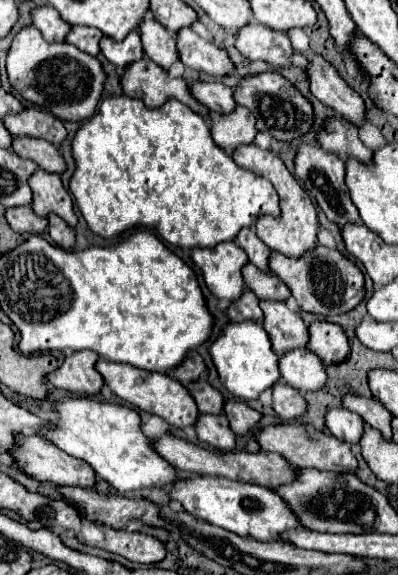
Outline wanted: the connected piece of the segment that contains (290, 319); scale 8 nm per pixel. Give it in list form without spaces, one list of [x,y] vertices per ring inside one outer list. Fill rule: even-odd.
[[[268,300],[260,302],[260,308],[264,312],[264,330],[270,336],[272,350],[280,356],[286,350],[292,348],[304,348],[308,342],[308,328],[304,326],[298,312],[288,310],[284,302]]]

